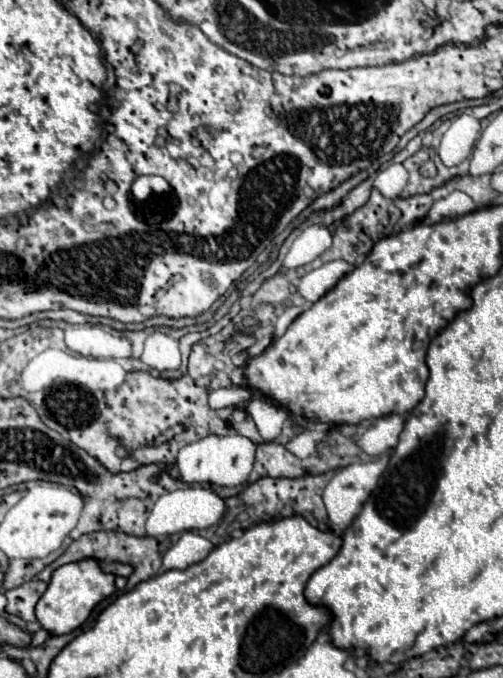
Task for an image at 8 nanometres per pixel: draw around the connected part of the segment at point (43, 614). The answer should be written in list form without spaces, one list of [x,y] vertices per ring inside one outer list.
[[[84,558],[84,560],[60,566],[58,570],[54,570],[46,592],[36,604],[38,622],[50,634],[68,634],[76,630],[80,624],[84,624],[84,620],[90,616],[90,612],[100,600],[116,592],[114,578],[116,578],[114,574],[108,574],[100,568],[100,562],[96,558]]]

